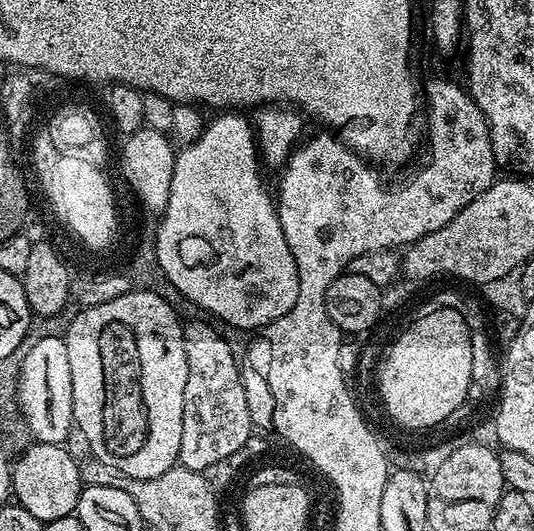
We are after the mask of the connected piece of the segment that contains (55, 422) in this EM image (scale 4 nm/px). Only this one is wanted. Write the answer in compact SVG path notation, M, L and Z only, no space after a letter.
M60 335L35 339L18 374L18 402L34 441L64 445L67 432L74 423L71 365L67 362L67 346Z

